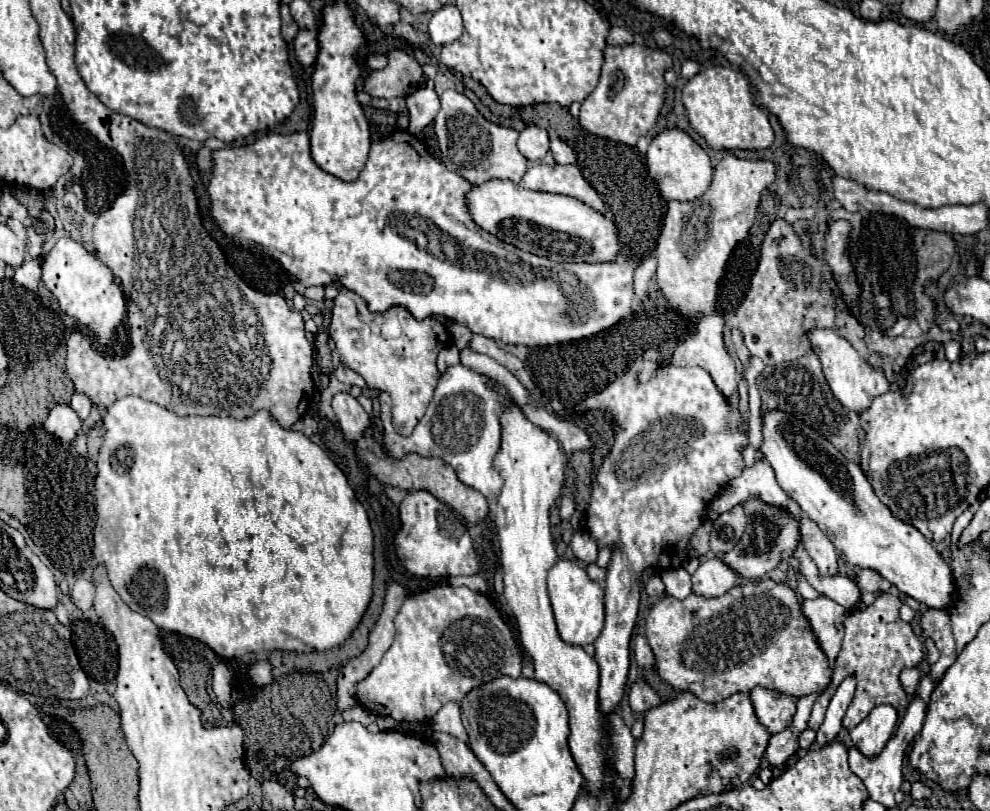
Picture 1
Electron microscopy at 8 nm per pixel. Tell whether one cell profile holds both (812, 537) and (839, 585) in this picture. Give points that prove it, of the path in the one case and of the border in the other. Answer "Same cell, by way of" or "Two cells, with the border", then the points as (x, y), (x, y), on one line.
Two cells, with the border (800, 541), (804, 544), (805, 550), (813, 559), (821, 574), (831, 577), (838, 573)

